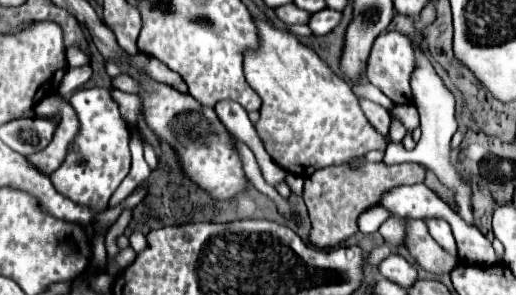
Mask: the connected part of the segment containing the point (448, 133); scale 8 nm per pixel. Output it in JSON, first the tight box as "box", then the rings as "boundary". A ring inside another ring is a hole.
{"box":[384,45,474,225],"boundary":[[[414,45],[418,49],[418,65],[416,71],[412,75],[412,93],[414,93],[414,105],[420,113],[420,129],[422,129],[422,137],[416,145],[414,151],[408,151],[401,142],[389,142],[386,147],[384,163],[387,165],[399,164],[404,162],[420,163],[424,167],[428,167],[430,171],[436,173],[436,177],[454,193],[454,201],[458,205],[458,215],[468,223],[474,225],[474,211],[472,211],[472,187],[470,181],[460,173],[460,169],[454,165],[452,161],[452,135],[458,129],[456,117],[454,117],[454,107],[456,107],[456,97],[454,93],[444,85],[444,81],[438,77],[438,73],[434,71],[434,67],[430,65],[430,61],[426,59],[426,55],[420,51],[418,45]]]}

